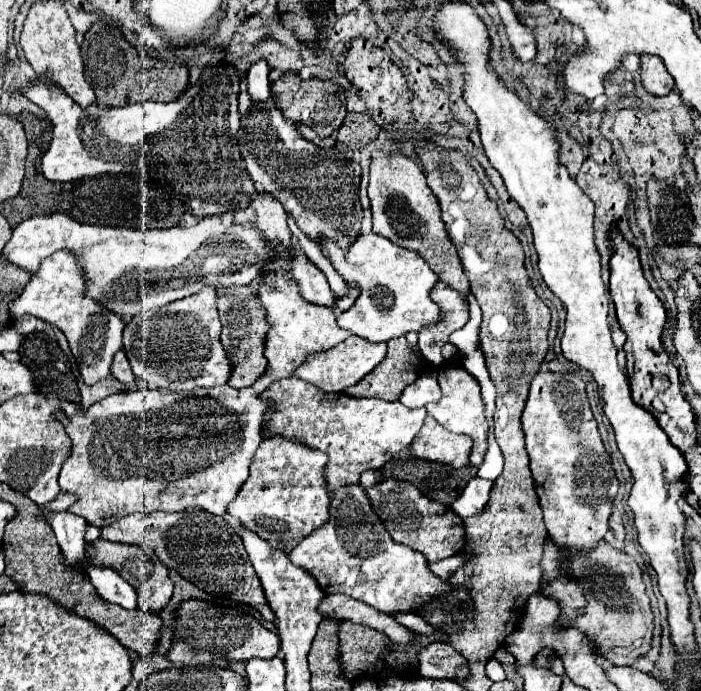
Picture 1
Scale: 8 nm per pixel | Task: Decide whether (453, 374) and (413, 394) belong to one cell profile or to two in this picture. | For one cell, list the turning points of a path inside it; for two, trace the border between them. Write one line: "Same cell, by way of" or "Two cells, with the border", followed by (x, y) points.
Two cells, with the border (425, 407), (428, 403), (436, 402), (441, 397), (441, 391), (437, 380), (437, 369)

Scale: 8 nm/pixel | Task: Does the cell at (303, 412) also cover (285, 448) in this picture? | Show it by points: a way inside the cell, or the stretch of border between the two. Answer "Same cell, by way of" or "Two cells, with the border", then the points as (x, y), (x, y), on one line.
Two cells, with the border (265, 436), (280, 434), (285, 438), (296, 438), (306, 443), (306, 445), (328, 454), (329, 461), (325, 468), (325, 482), (328, 483)

